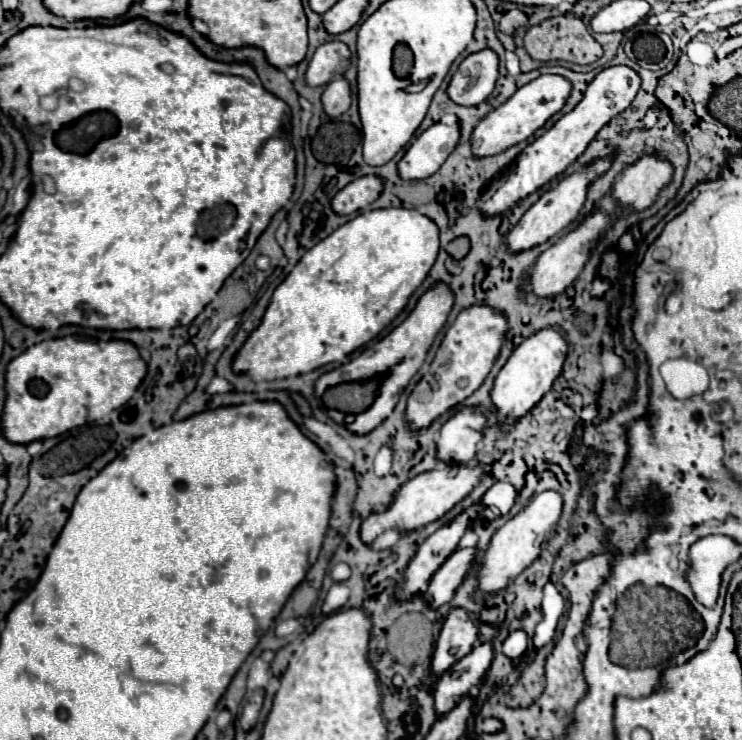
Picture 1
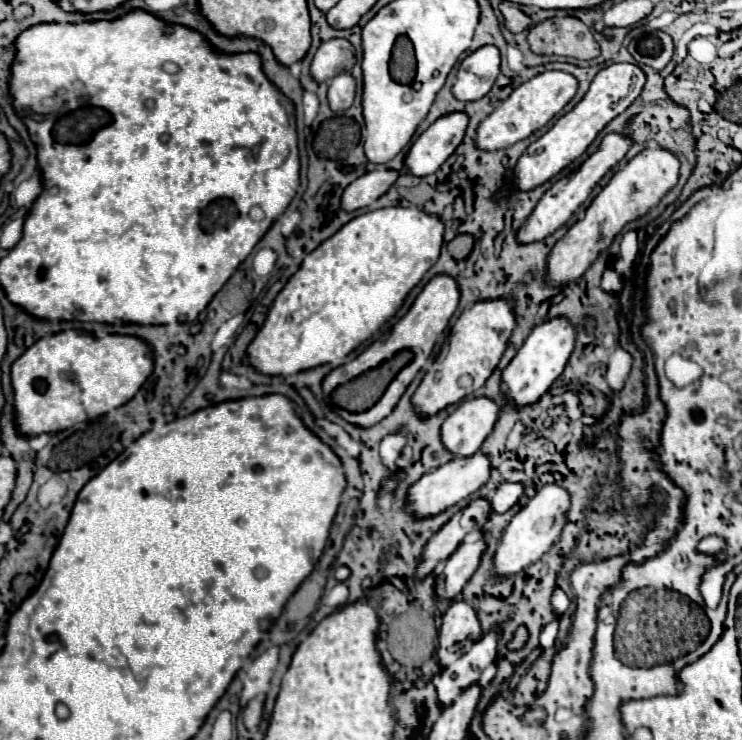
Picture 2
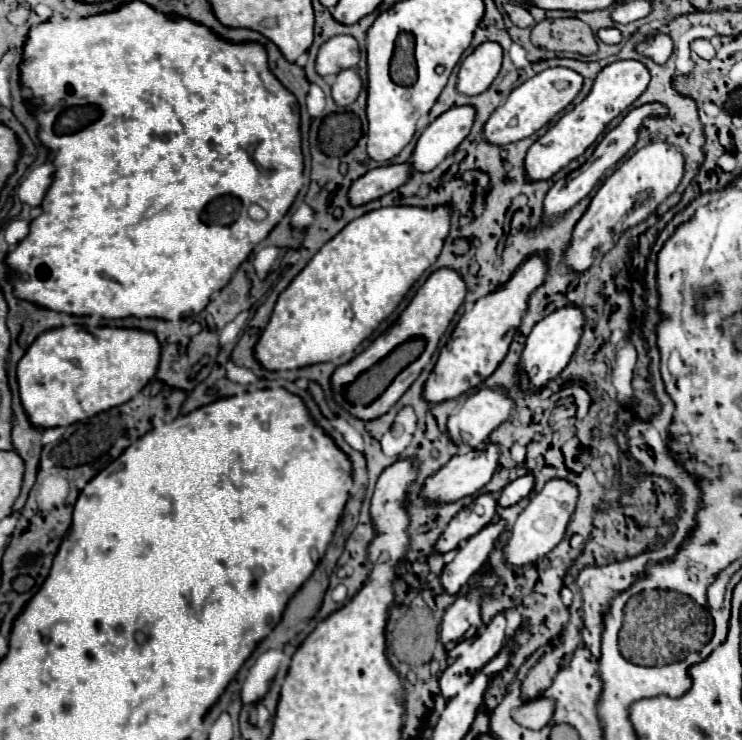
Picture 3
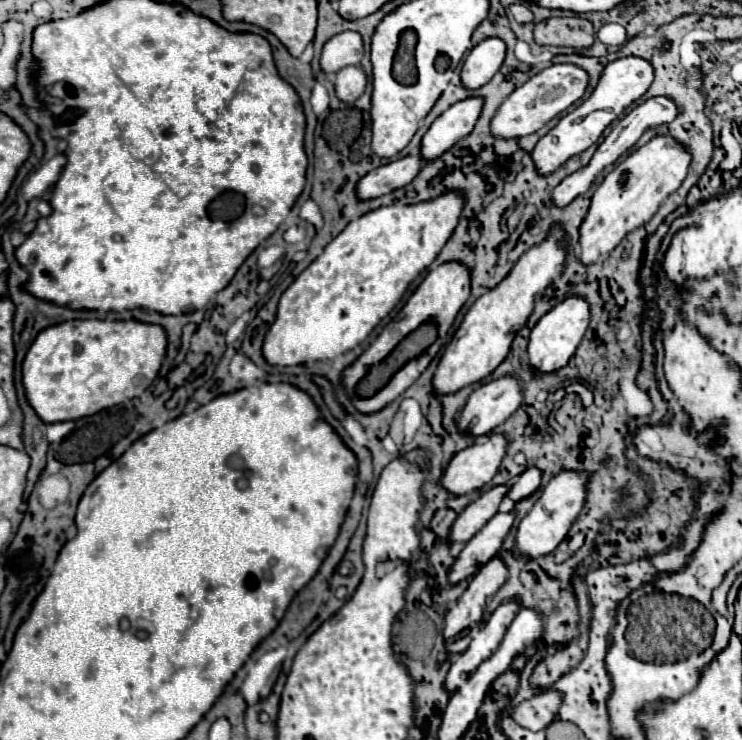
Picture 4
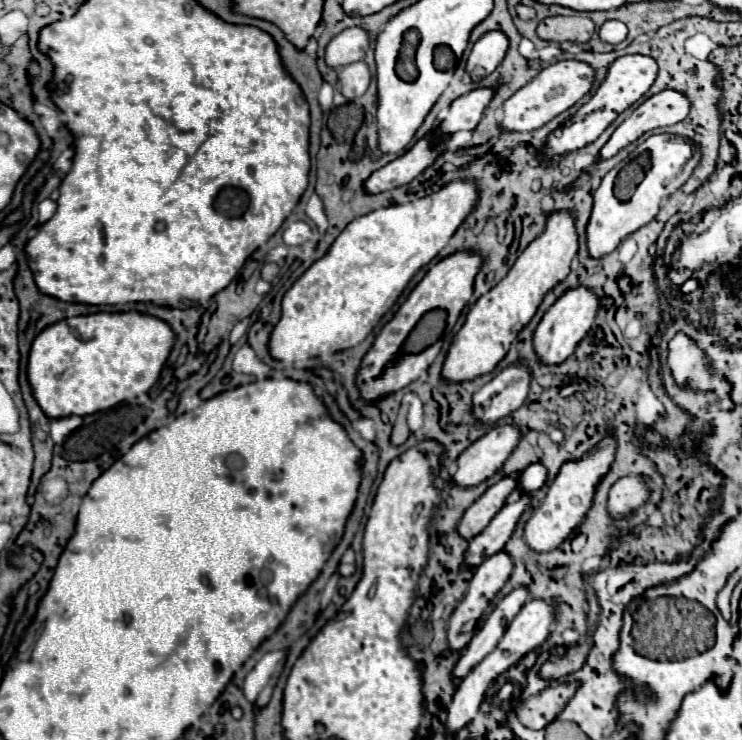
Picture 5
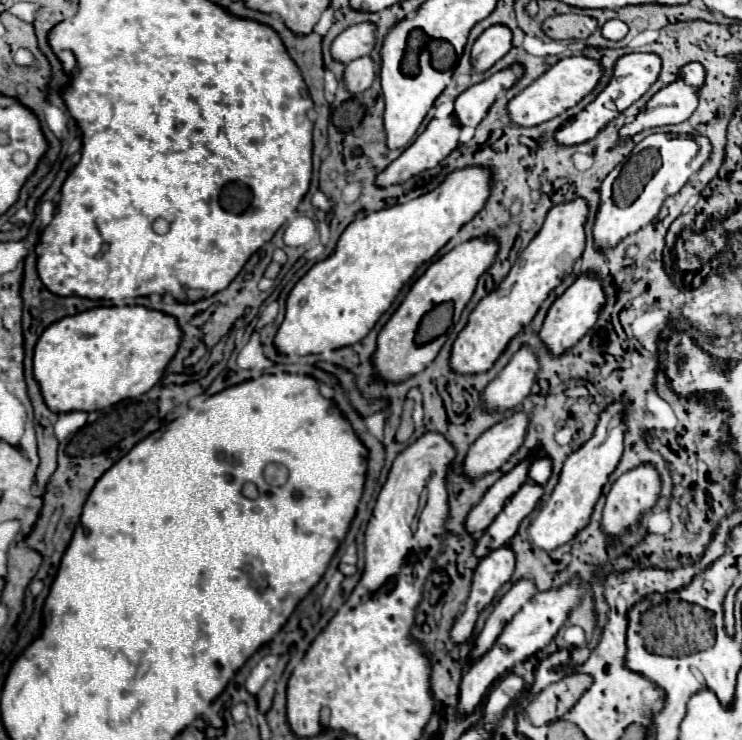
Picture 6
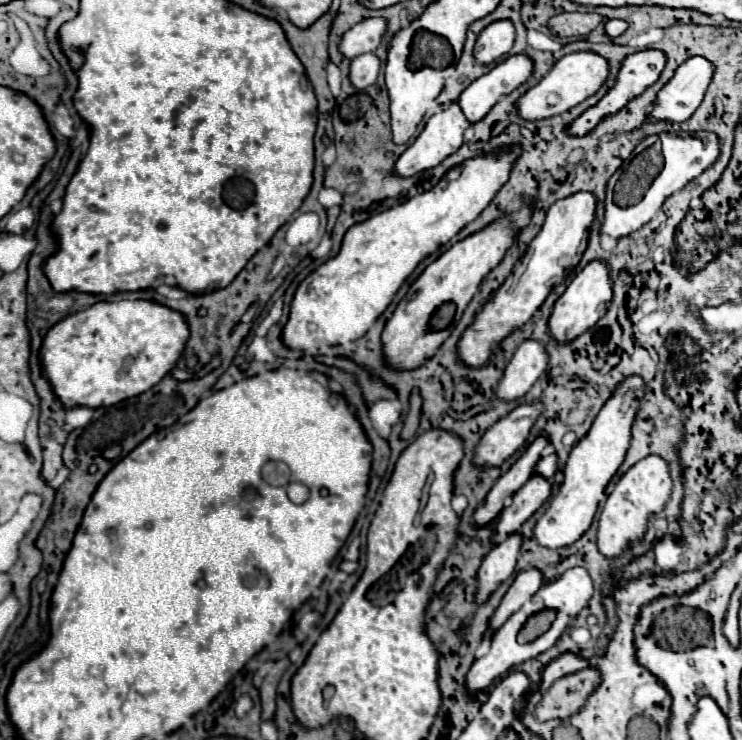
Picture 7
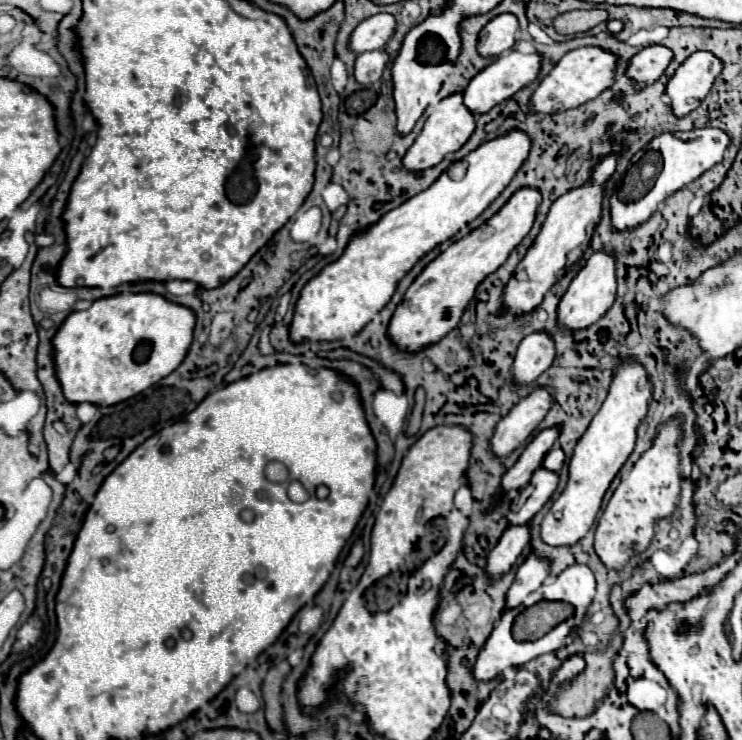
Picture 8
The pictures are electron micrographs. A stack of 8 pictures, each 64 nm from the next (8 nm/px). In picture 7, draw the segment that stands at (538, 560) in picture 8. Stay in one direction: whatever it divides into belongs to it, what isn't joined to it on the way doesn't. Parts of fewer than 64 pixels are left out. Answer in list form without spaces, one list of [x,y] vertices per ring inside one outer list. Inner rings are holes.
[[[530,568],[530,570],[522,570],[516,574],[510,590],[506,592],[506,596],[502,598],[496,616],[492,616],[490,620],[490,630],[486,636],[492,636],[492,632],[504,624],[504,620],[508,620],[508,616],[512,616],[512,612],[520,610],[524,600],[528,600],[540,586],[542,586],[542,572],[538,568]]]

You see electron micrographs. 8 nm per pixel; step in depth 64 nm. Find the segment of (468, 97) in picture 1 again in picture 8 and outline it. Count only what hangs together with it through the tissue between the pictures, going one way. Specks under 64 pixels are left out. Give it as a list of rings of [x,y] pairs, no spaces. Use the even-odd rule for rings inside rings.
[[[498,14],[492,18],[480,32],[478,52],[482,56],[498,56],[504,50],[510,50],[516,42],[518,18],[514,14]]]

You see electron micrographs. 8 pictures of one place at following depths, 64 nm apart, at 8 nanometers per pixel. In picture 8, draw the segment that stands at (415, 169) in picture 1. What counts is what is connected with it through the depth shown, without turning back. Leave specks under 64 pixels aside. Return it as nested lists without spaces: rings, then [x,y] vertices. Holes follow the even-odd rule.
[[[510,48],[510,50],[502,52],[490,66],[486,66],[482,72],[478,72],[470,80],[468,88],[464,90],[464,104],[468,106],[468,110],[472,114],[484,114],[490,108],[494,108],[496,104],[500,104],[504,100],[510,100],[520,88],[524,88],[530,82],[534,82],[538,78],[540,66],[542,66],[542,54],[540,52],[520,54],[518,50]]]

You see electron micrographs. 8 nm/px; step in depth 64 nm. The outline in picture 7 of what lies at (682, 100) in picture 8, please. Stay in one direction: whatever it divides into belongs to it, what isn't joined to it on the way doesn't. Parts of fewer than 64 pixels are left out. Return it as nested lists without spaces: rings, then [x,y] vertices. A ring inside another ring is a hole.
[[[692,56],[684,64],[680,64],[674,78],[658,92],[648,120],[688,120],[700,106],[712,82],[714,70],[714,64],[704,56]]]

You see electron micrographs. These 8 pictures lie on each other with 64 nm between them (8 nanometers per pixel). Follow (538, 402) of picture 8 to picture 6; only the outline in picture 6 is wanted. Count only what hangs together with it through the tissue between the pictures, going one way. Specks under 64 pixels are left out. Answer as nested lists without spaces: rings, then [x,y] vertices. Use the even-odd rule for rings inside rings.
[[[514,412],[510,418],[488,428],[468,450],[464,474],[468,478],[476,478],[498,470],[522,446],[528,422],[530,416],[526,412]]]

